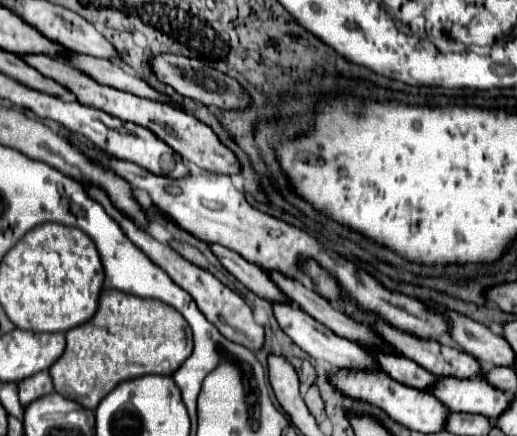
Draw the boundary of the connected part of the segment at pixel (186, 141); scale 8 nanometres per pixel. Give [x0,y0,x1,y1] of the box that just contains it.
[20,53,240,175]

